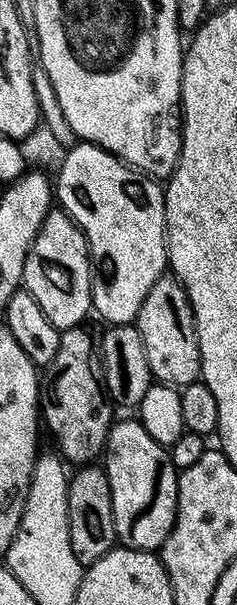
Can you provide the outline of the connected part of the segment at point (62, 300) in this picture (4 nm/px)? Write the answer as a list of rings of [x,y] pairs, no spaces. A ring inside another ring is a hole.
[[[59,208],[48,212],[48,219],[37,232],[26,256],[23,289],[38,300],[38,308],[46,312],[46,320],[58,331],[81,325],[92,310],[92,271],[88,257],[88,240],[76,226],[76,221]]]

